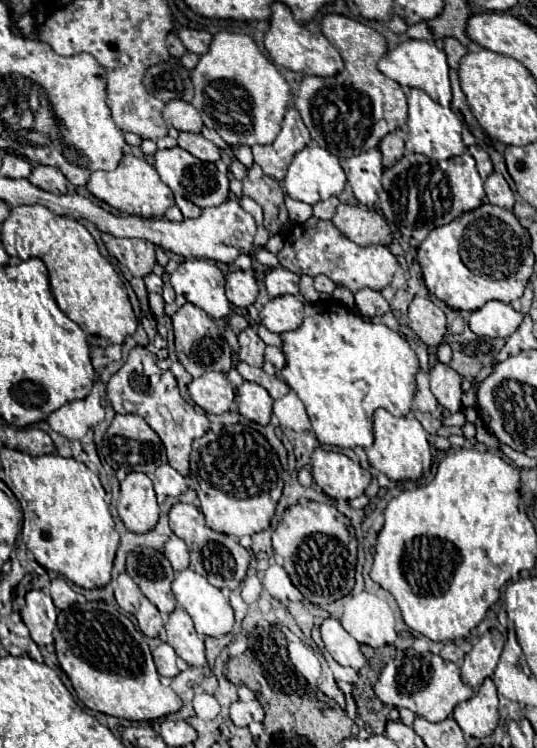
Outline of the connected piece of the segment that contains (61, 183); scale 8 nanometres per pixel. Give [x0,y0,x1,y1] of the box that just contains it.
[27,166,67,194]

